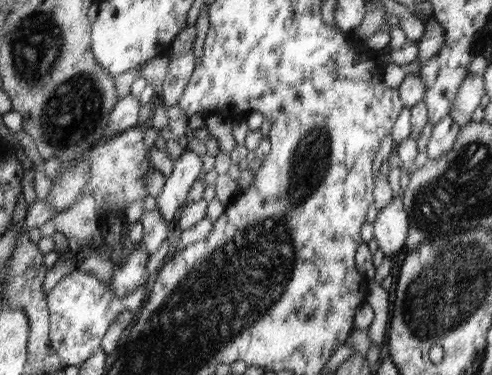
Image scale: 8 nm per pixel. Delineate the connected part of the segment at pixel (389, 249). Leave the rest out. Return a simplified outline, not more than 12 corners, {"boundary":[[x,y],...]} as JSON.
{"boundary":[[402,197],[379,209],[373,238],[386,256],[401,252],[410,217]]}

